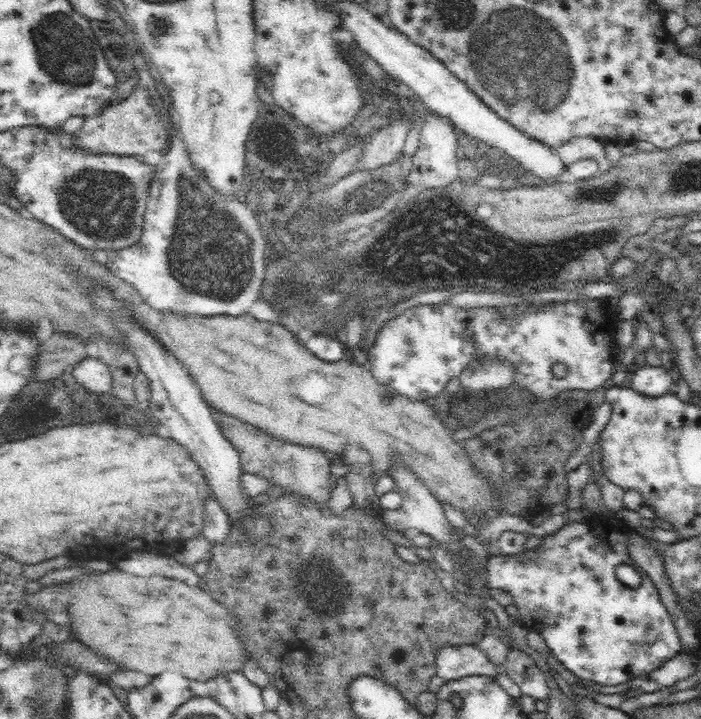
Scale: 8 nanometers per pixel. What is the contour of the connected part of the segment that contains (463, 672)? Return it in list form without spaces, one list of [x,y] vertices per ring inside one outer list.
[[[480,644],[441,647],[436,652],[436,671],[446,682],[475,675],[496,678],[505,673],[504,667],[492,664]]]

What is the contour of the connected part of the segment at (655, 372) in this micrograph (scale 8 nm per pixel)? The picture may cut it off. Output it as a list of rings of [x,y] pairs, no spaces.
[[[646,365],[630,375],[626,384],[644,396],[662,396],[670,390],[672,377],[665,365],[661,367]]]

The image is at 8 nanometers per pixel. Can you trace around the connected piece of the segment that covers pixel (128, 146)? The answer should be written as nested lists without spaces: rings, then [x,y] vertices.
[[[136,86],[134,92],[117,105],[111,105],[97,116],[85,117],[80,132],[74,132],[76,147],[86,149],[90,153],[108,153],[143,158],[147,152],[164,152],[170,141],[166,130],[148,99],[150,92],[144,86]]]

